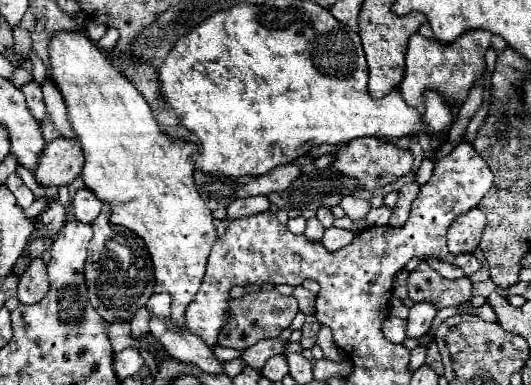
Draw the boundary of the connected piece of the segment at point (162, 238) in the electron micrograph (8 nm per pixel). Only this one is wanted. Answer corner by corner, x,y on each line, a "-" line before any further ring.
57,33
49,45
49,59
53,67
51,79
55,79
57,89
65,99
69,121
85,153
85,167
81,173
85,187
93,191
99,201
111,205
113,225
127,227
145,241
155,271
153,293
171,295
171,319
177,327
185,327
185,309
201,287
209,251
217,241
213,215
199,197
193,181
197,153
191,153
193,149
197,151
197,145
171,141
157,125
145,97
137,93
135,85
127,77
121,77
113,69
113,65
105,59
97,45
87,39
85,33

